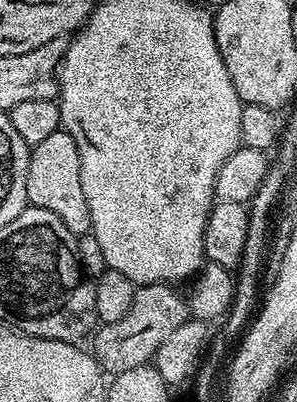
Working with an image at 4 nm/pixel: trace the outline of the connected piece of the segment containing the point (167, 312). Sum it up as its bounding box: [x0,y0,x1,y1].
[90,285,189,374]

